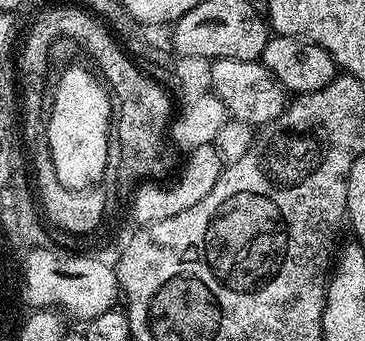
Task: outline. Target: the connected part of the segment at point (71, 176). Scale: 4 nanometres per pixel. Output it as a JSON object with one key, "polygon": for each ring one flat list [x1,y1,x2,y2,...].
{"polygon":[[69,68,58,78,57,89,54,92,52,89,51,92,51,111,47,116,48,159,54,164,55,173,65,179,65,183,72,185,90,184,90,178,97,176,97,172,107,165,109,144,111,148,111,117,114,115,111,97,106,85,92,71,90,72,85,68]]}

